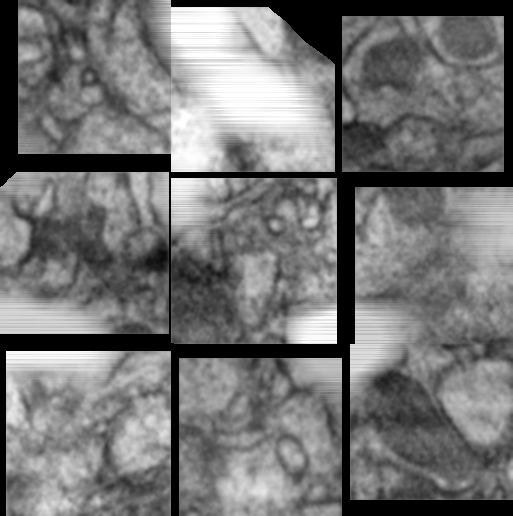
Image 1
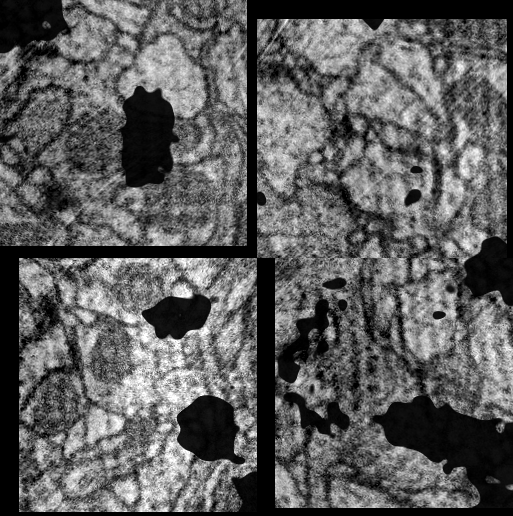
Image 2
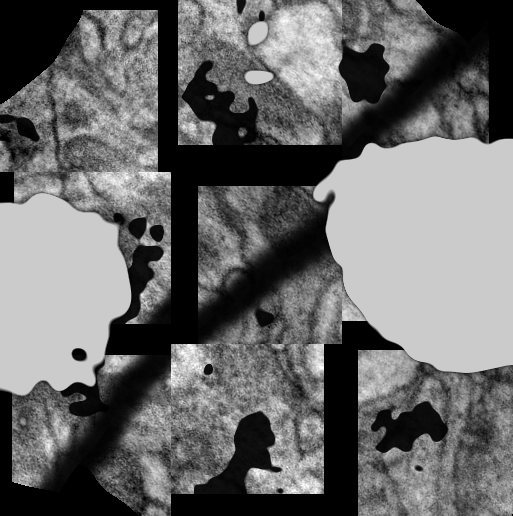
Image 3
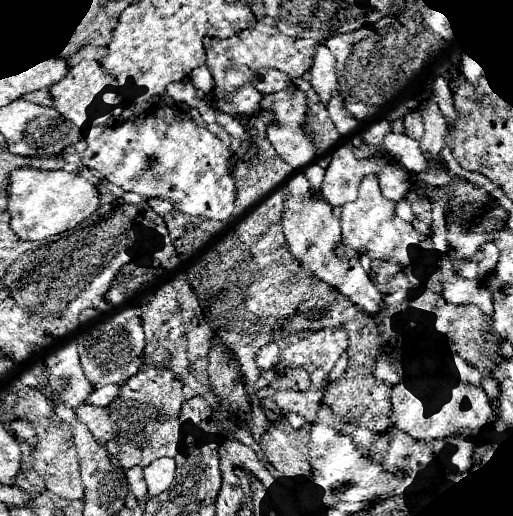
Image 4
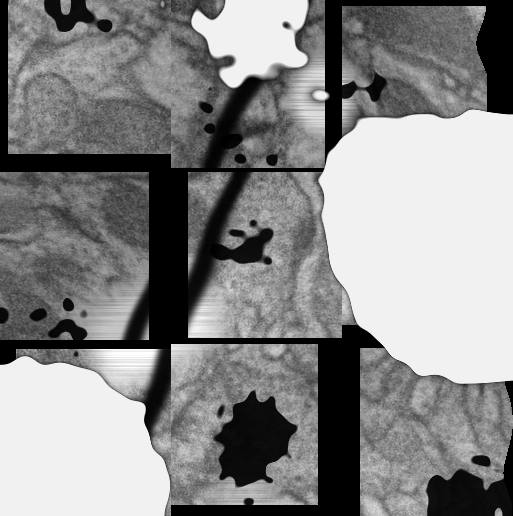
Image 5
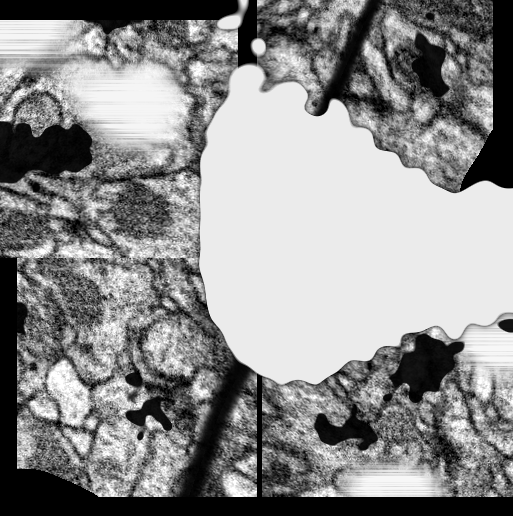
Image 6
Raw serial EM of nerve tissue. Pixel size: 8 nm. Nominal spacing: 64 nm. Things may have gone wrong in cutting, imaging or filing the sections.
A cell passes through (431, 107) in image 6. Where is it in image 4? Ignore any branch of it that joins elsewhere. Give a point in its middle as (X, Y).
(325, 82)

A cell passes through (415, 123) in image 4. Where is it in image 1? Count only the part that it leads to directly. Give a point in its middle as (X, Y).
(95, 95)

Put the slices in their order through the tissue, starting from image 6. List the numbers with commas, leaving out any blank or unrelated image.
6, 5, 3, 2, 1, 4

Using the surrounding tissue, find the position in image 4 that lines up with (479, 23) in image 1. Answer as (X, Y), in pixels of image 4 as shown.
(101, 334)

